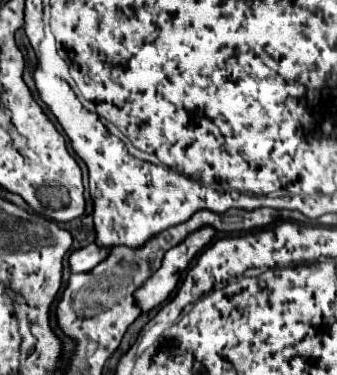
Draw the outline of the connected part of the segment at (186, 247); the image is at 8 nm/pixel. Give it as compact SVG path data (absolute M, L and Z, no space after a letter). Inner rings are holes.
M204 225L198 231L190 233L180 245L176 245L174 249L170 249L160 265L160 269L150 277L150 281L146 281L146 285L142 285L142 289L138 289L136 297L138 297L138 305L142 307L142 311L150 311L156 305L160 305L162 301L168 299L168 295L176 289L182 271L186 271L186 267L190 265L190 261L214 239L214 229L212 225Z

